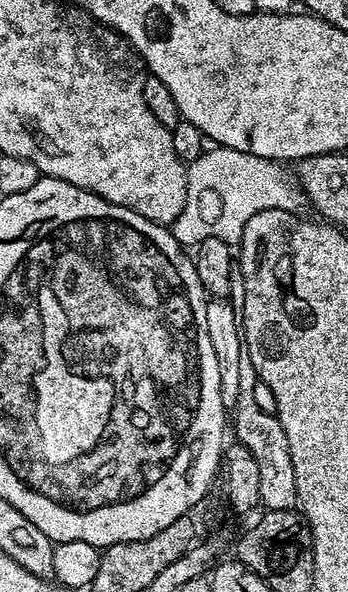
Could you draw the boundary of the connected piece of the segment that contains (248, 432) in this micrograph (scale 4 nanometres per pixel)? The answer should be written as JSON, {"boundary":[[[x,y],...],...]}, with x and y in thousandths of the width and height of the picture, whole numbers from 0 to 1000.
{"boundary":[[[701,595],[693,601],[693,659],[681,662],[681,682],[670,694],[670,740],[716,757],[716,764],[727,764],[727,777],[739,777],[739,792],[750,802],[747,850],[767,861],[842,861],[859,853],[859,840],[853,811],[842,804],[842,777],[830,770],[830,743],[819,743],[819,723],[807,723],[799,706],[773,696],[750,696],[739,676],[727,676],[727,649],[736,642],[727,608],[716,608]]]}

